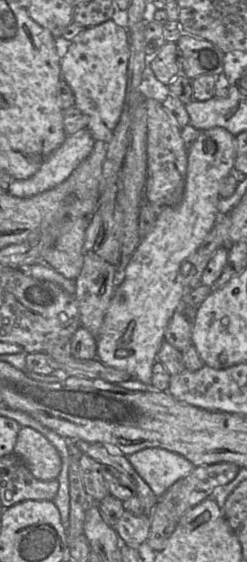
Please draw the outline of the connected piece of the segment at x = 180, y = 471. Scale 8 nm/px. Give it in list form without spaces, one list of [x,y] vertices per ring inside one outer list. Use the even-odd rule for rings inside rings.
[[[158,447],[142,449],[127,458],[157,497],[195,468],[185,457]]]

